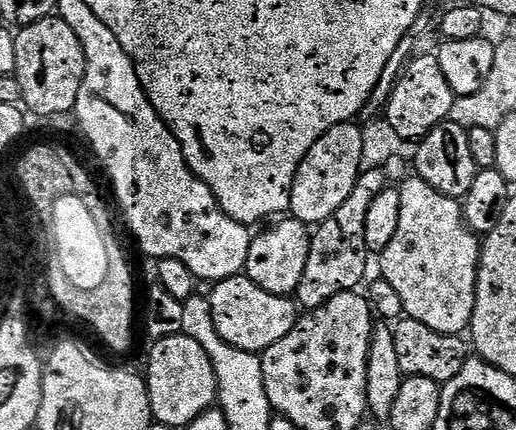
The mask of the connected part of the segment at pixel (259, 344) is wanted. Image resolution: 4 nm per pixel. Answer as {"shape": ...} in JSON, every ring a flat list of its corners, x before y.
{"shape":[[247,274,221,279,211,290,212,295,209,294,207,300,212,310,214,329,218,329,218,337,222,337,222,341,238,349,263,353,270,349,270,345,274,345,274,341,282,341,282,337,294,329,298,318,295,298,266,293,266,289,254,285]]}

